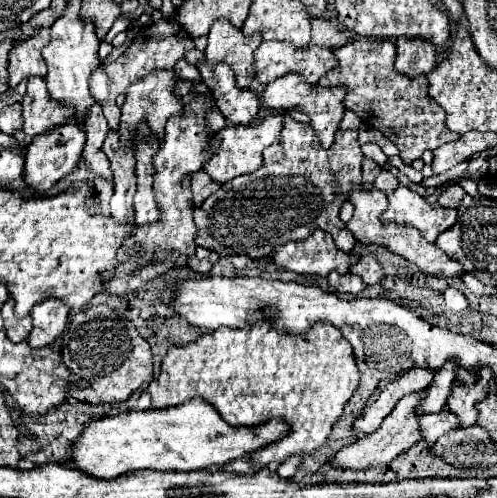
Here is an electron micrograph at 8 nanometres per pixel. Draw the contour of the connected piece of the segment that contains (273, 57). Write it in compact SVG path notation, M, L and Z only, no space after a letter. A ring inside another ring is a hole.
M261 42L255 50L255 80L269 84L287 72L299 72L307 78L307 84L317 84L319 78L337 66L337 58L331 48L293 48L283 42Z

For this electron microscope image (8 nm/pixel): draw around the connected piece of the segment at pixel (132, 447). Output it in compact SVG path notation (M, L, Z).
M193 398L185 404L165 410L123 412L91 420L69 448L69 458L77 470L97 480L115 480L135 470L203 470L223 466L235 458L243 458L287 434L283 420L269 420L253 428L229 426L211 404Z

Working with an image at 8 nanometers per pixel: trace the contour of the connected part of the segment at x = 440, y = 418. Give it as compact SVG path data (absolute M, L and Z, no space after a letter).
M447 408L439 414L425 414L425 416L419 418L421 440L427 446L433 446L437 442L437 438L441 438L443 434L447 434L455 428L459 428L459 420Z

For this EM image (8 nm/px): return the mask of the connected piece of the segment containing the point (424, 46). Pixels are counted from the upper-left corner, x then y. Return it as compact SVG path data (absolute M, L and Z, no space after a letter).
M397 38L397 58L395 58L395 70L399 74L405 74L407 78L427 76L435 68L435 46L423 40L407 40Z

